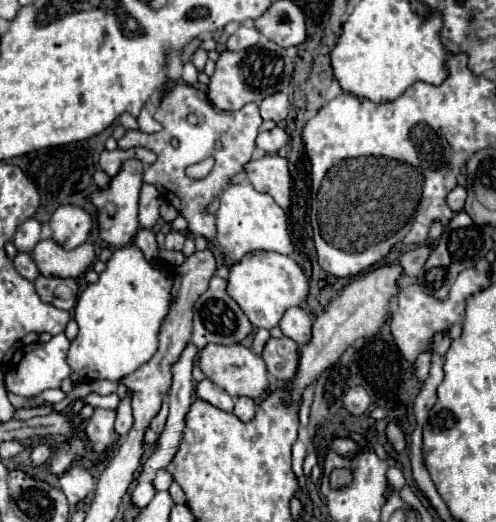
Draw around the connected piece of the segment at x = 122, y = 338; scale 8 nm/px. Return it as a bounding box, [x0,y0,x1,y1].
[67,245,173,381]

